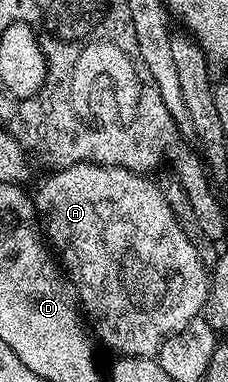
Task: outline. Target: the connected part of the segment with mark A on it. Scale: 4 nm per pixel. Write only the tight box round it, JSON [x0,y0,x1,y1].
[34,163,209,359]

